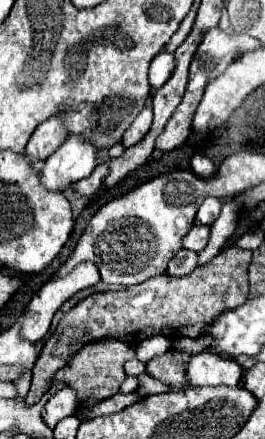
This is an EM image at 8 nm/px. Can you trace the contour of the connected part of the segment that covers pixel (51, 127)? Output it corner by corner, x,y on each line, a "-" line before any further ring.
55,115
53,119
47,119
45,123
41,123
35,133
31,135
25,155
29,157
31,163
43,161
47,159
51,153
57,151
57,147
61,147
61,143
67,139
67,131
63,127
63,119
59,115

